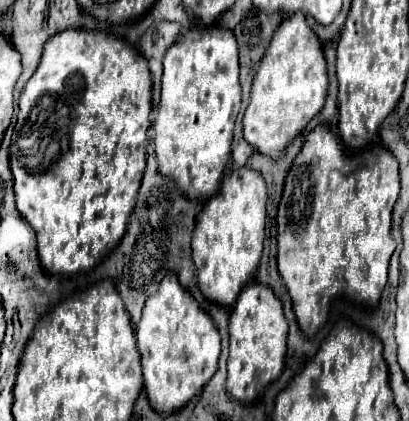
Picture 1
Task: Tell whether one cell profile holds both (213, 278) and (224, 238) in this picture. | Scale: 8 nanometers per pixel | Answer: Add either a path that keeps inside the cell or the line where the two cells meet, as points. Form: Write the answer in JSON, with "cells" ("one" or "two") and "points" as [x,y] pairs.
{"cells":"one","points":[[211,278],[212,262],[221,252]]}

